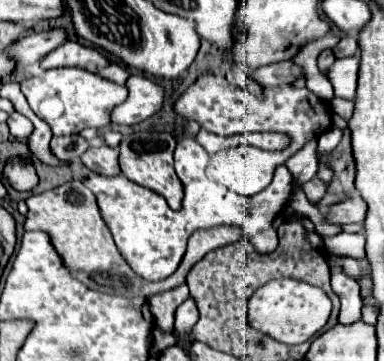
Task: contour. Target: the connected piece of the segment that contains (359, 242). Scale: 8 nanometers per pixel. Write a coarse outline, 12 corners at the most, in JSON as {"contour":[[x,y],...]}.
{"contour":[[341,231],[325,239],[333,255],[363,259],[365,235]]}

